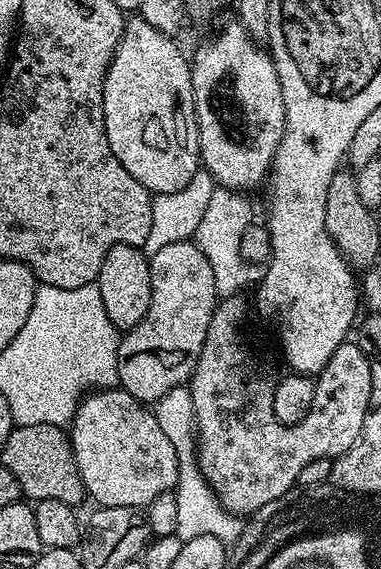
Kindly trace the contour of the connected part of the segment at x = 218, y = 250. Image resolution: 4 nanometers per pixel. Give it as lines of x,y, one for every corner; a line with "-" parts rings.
218,186
211,195
203,219
194,238
197,247
211,264
215,274
215,287
220,296
238,294
251,279
247,274
248,266
243,259
241,240
243,234
253,223
253,211
248,199
242,192

